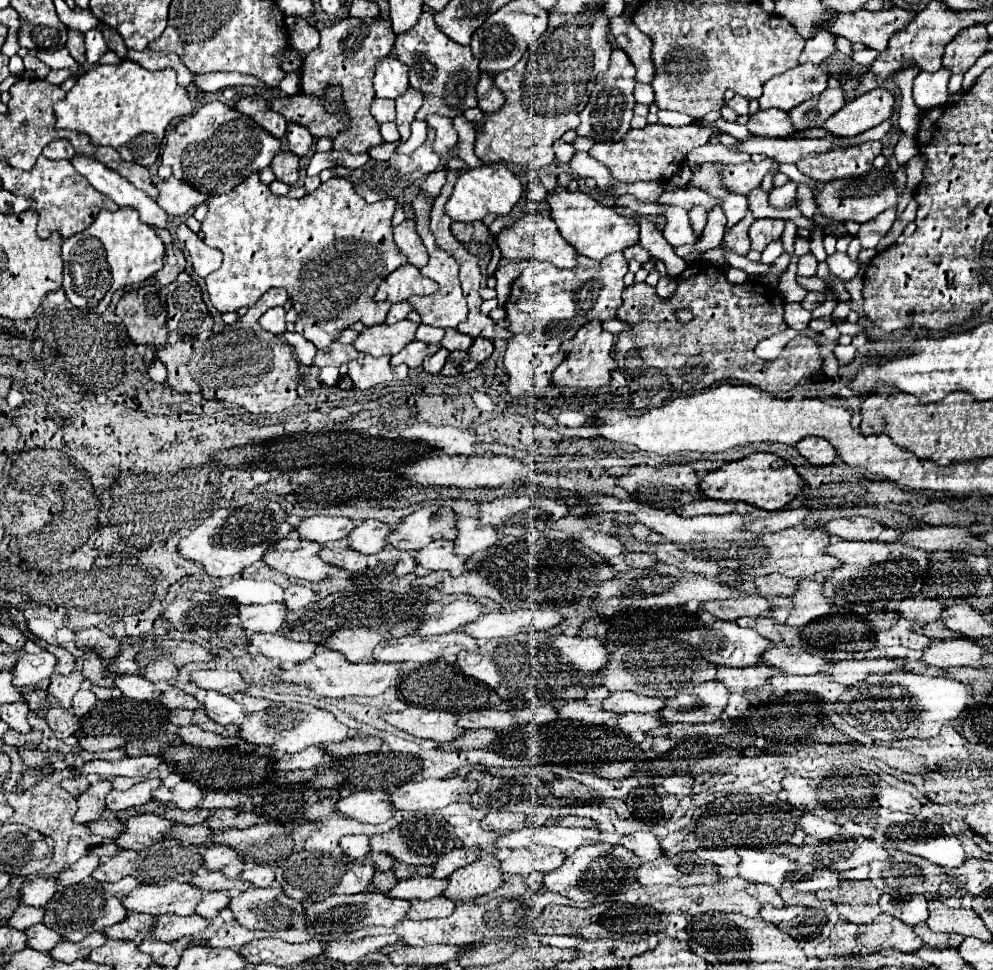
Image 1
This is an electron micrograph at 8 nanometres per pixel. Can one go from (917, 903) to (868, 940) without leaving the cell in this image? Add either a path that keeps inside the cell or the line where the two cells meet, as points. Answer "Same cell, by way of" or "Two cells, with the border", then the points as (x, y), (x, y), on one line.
Two cells, with the border (882, 913), (886, 913), (887, 915), (896, 917), (898, 920), (903, 921), (903, 923), (906, 923), (907, 925), (914, 926)

